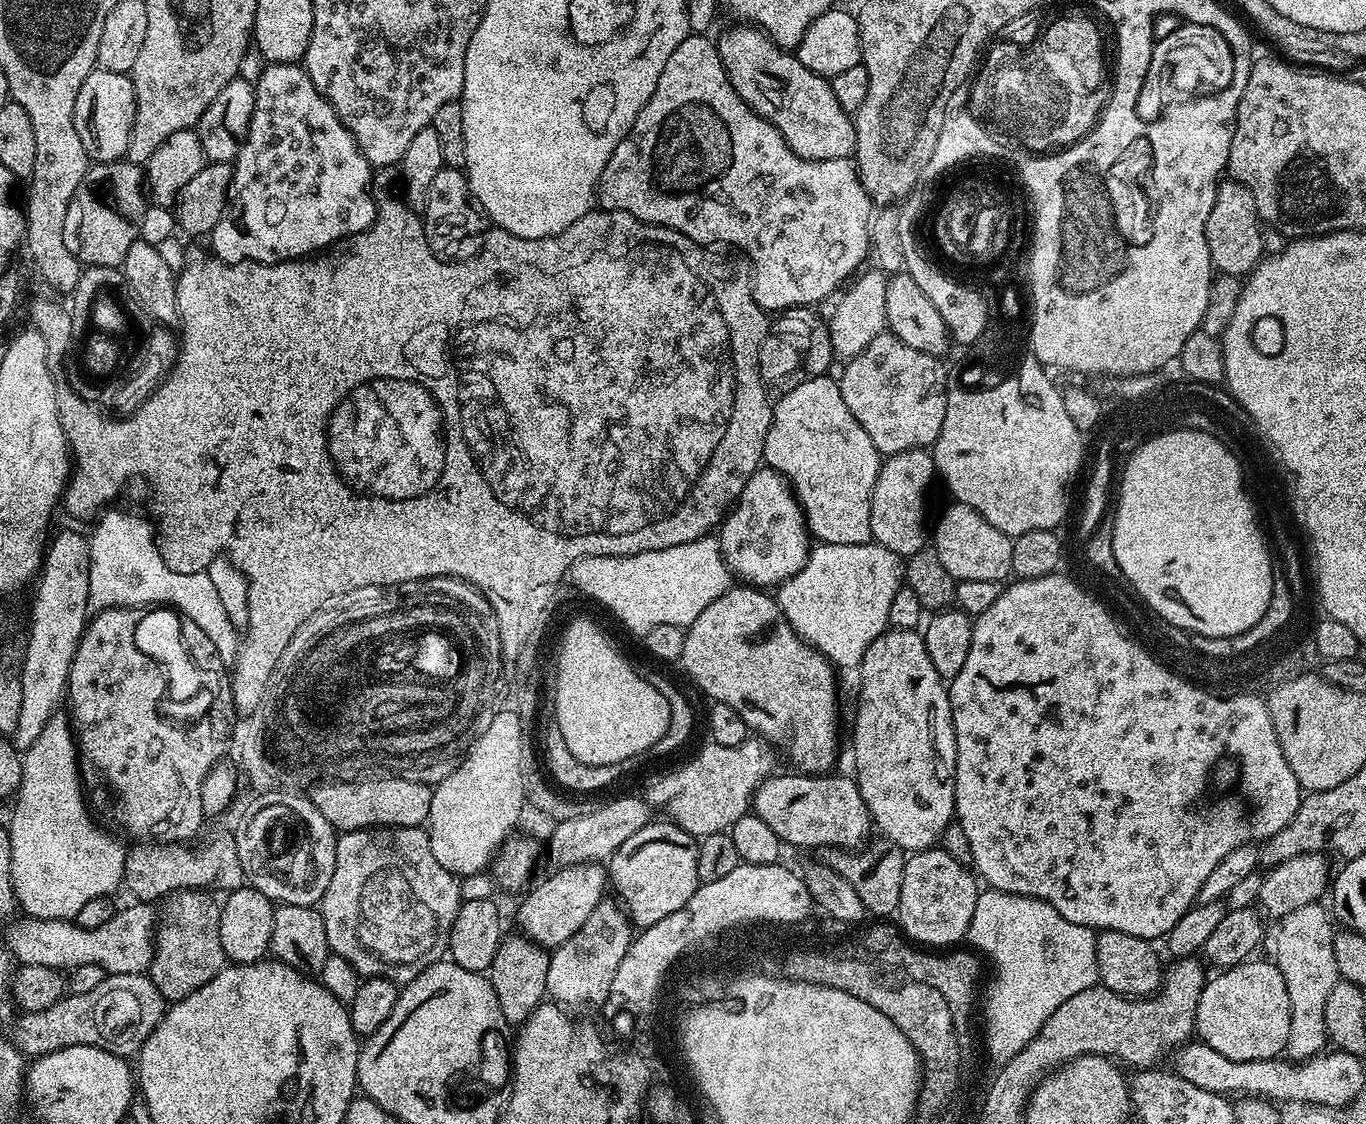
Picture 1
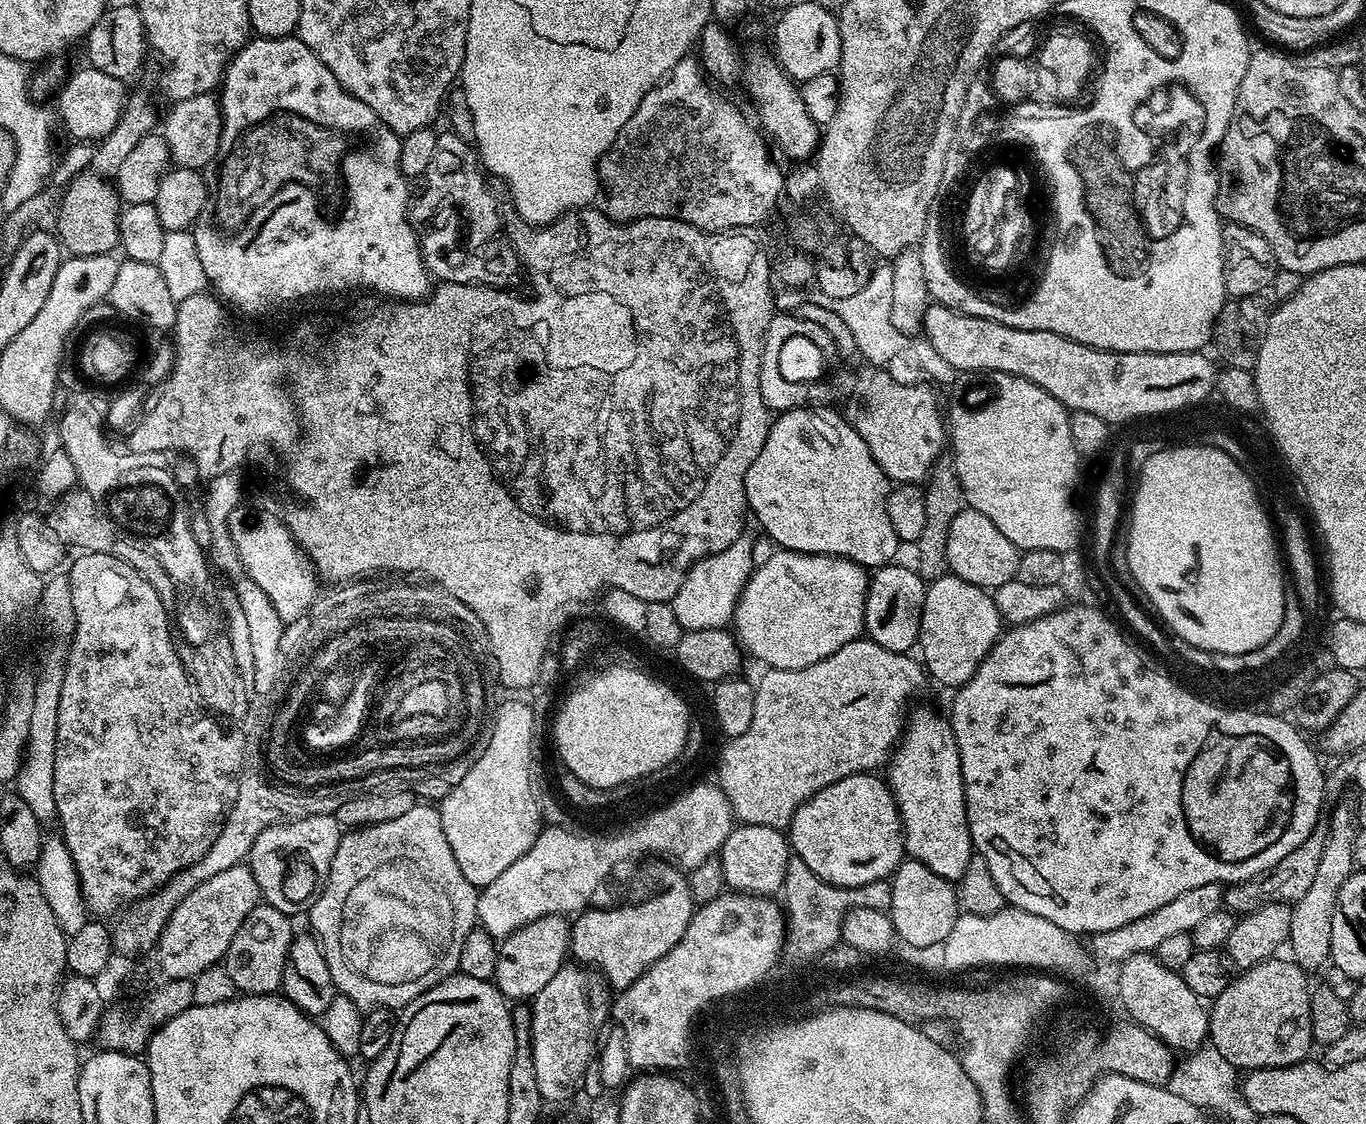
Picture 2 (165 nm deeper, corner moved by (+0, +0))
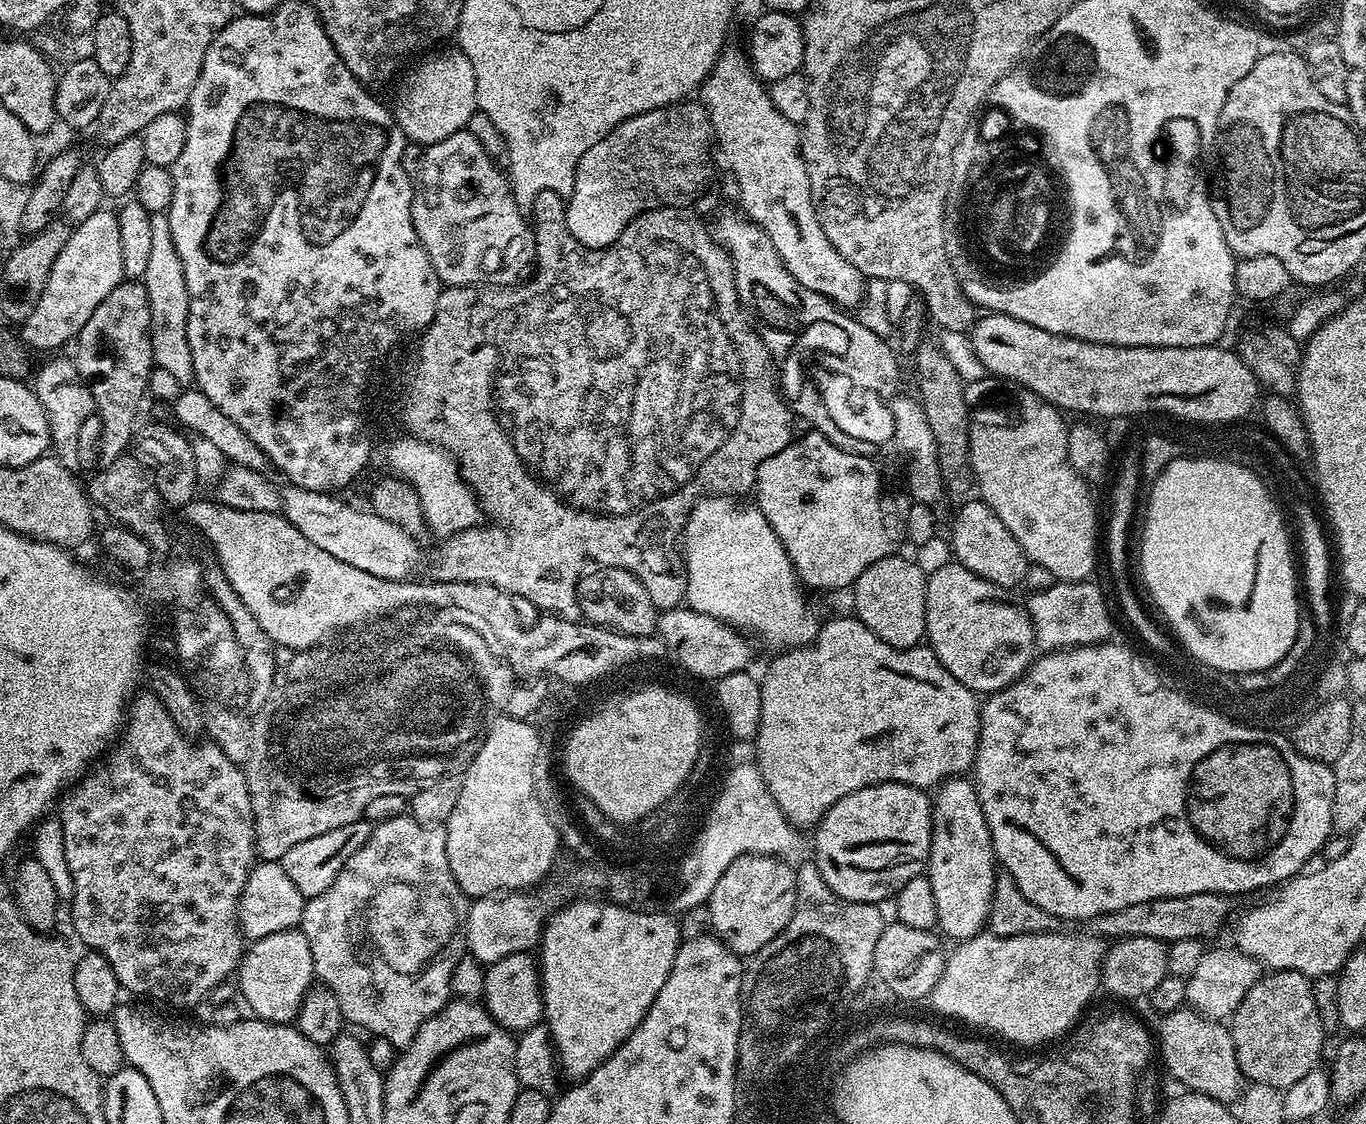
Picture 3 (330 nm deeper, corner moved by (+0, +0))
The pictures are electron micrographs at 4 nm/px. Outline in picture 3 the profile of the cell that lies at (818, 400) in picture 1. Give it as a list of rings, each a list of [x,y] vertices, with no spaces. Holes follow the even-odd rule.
[[[808,430],[805,436],[797,435],[774,458],[766,458],[756,471],[754,503],[770,522],[774,534],[782,542],[786,554],[792,559],[796,575],[809,589],[851,589],[856,579],[869,566],[882,558],[893,555],[902,544],[904,518],[898,511],[891,512],[880,493],[880,472],[872,456],[856,456],[834,446],[818,431]]]

